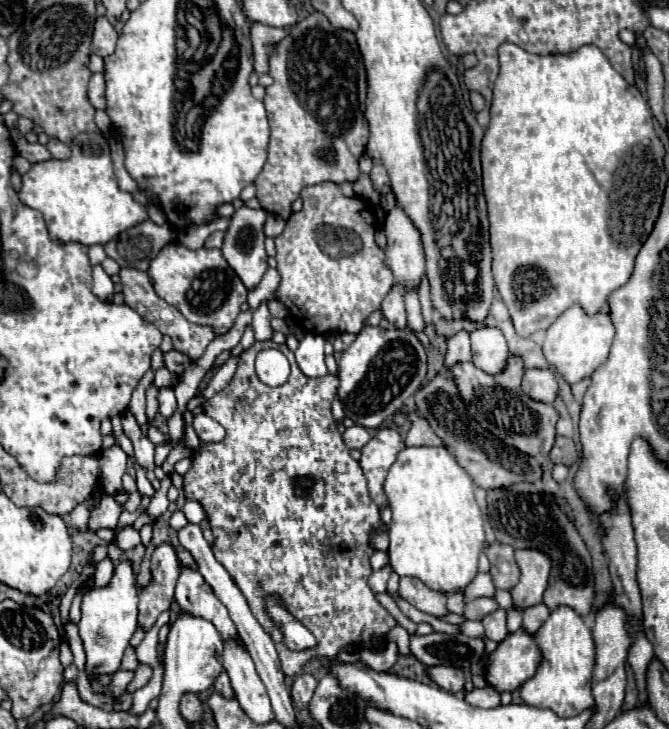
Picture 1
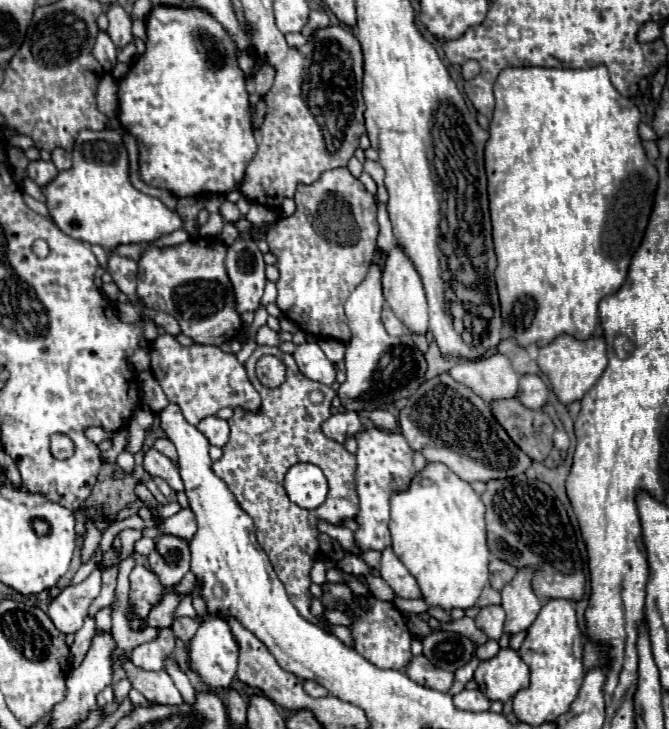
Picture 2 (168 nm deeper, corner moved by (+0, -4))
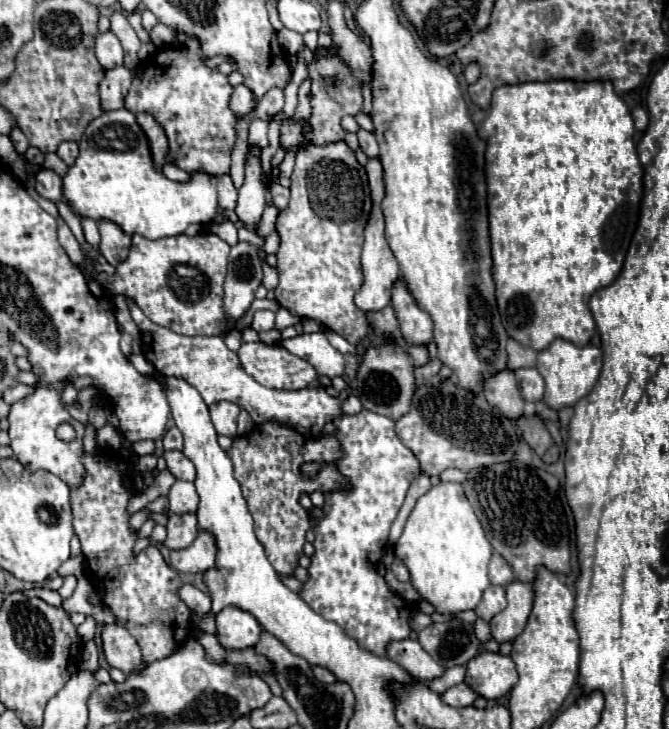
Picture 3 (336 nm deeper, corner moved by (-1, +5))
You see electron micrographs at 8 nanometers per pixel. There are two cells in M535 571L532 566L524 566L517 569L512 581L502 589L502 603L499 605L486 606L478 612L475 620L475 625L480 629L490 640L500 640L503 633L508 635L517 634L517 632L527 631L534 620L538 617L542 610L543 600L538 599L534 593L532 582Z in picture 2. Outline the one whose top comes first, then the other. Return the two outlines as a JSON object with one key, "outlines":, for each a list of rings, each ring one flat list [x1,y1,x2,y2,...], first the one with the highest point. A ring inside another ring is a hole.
{"outlines":[[[532,566,517,569,512,581,502,589,501,599,505,612,504,630,508,635,527,631,542,610,543,600,534,593]],[[491,605,482,608,474,620,478,629,490,640,498,641,503,636,503,633,505,633,505,612,500,605]]]}

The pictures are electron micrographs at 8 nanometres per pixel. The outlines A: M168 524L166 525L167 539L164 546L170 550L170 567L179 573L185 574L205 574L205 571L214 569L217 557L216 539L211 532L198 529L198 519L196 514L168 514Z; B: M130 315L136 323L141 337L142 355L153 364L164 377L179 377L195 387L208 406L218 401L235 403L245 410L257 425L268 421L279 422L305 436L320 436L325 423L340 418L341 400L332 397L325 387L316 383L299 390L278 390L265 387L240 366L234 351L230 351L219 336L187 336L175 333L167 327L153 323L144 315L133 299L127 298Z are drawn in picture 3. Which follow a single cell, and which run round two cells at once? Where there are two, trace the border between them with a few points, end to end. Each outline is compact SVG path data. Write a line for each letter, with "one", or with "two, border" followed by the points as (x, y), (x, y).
A: two, border (198, 529), (196, 535), (187, 546), (170, 550)
B: one

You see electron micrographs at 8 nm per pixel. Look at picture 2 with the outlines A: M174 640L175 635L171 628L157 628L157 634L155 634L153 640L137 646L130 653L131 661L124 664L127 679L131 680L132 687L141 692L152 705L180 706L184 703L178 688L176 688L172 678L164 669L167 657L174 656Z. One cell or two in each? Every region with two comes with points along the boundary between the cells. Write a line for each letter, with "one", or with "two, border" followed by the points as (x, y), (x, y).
A: two, border (131, 660), (139, 669), (163, 669)

